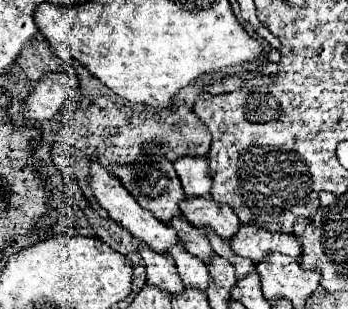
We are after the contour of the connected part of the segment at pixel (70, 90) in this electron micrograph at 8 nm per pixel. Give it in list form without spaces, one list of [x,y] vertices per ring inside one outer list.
[[[53,72],[41,78],[27,98],[27,116],[35,120],[51,120],[59,110],[71,102],[79,100],[79,78],[67,72]]]

